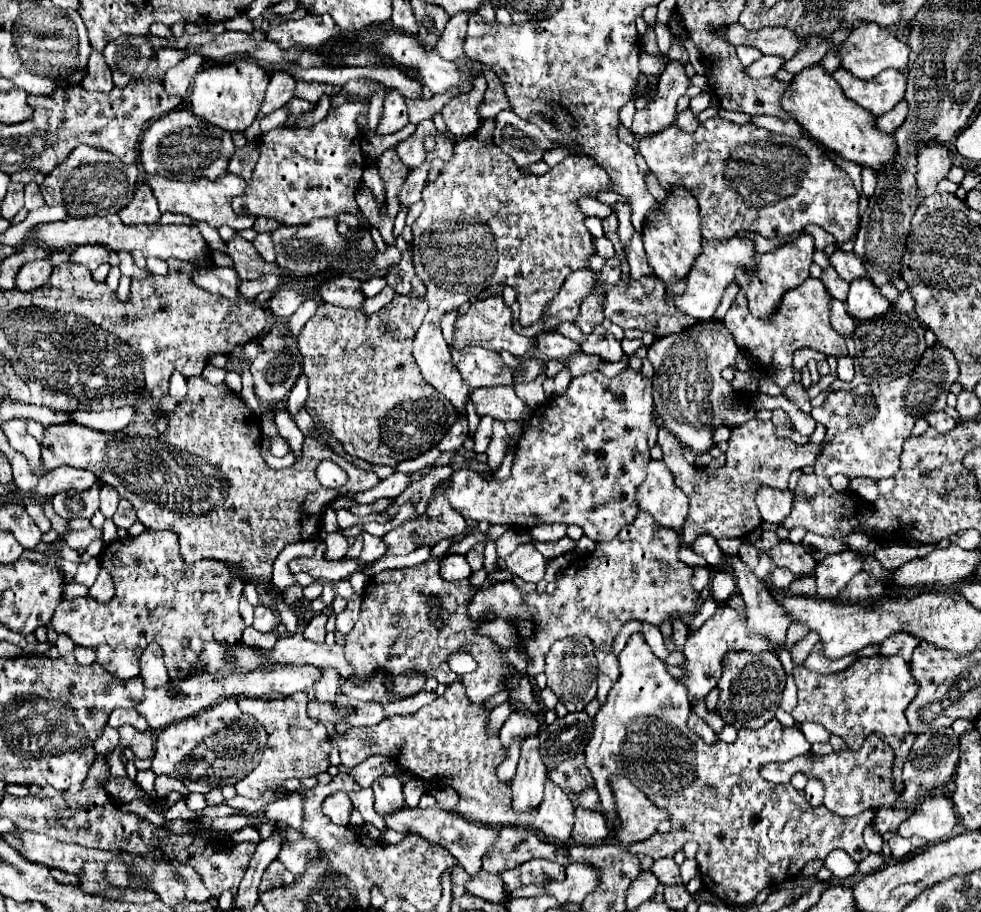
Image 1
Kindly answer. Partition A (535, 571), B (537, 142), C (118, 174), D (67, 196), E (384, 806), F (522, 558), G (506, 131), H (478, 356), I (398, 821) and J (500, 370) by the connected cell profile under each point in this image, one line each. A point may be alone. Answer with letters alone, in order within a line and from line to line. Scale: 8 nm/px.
A F
B G
C D
E
H J
I

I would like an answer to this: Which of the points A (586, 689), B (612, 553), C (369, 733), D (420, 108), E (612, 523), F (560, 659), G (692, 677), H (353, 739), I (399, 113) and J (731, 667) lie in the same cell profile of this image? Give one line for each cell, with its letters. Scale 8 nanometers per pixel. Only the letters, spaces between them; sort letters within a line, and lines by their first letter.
A F
B
C H
D
E
G
I
J

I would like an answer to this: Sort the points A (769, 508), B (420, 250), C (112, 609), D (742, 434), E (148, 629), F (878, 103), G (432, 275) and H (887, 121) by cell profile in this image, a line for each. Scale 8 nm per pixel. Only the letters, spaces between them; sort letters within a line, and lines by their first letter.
A
B G
C E
D
F
H

